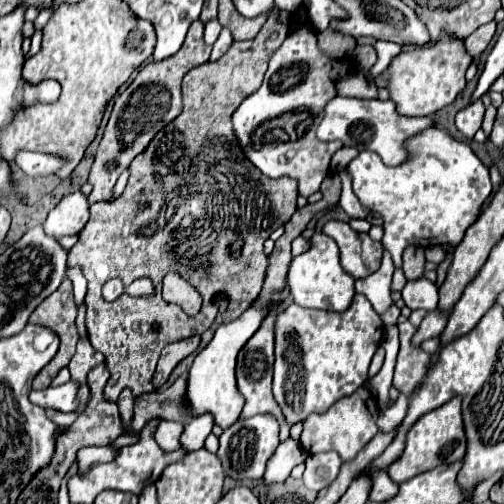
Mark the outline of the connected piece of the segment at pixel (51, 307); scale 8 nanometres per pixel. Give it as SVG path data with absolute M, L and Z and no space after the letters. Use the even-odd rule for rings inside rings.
M64 277L62 285L60 285L52 295L48 295L48 297L46 297L38 307L36 307L36 311L30 315L30 323L44 325L44 327L52 329L52 331L60 337L60 351L56 353L56 357L52 359L52 363L48 363L48 365L46 365L46 367L44 367L44 369L34 377L34 385L32 385L32 389L44 389L44 387L48 387L48 385L50 385L50 381L58 375L58 371L70 363L70 359L72 359L72 357L74 357L74 353L76 353L78 333L80 339L88 336L85 316L86 306L84 304L82 307L78 308L76 318L76 305L74 305L74 299L72 299L72 281L70 281L68 277ZM76 326L78 331L76 331Z

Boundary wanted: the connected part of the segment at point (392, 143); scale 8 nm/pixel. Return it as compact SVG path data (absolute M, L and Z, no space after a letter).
M336 95L324 107L324 117L316 129L316 137L320 141L338 139L348 147L356 149L370 149L376 151L384 163L400 165L406 161L404 141L432 125L432 117L406 117L396 111L394 101L380 101L380 99L356 99L356 97L340 97Z

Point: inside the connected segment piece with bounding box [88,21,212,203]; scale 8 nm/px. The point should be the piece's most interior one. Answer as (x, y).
(153, 97)

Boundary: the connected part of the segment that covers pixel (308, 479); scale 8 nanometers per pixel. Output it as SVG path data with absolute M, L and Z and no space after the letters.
M334 451L308 455L306 471L304 471L304 477L302 477L304 485L312 491L320 491L336 479L336 475L340 473L340 467L342 467L340 455L336 455Z

